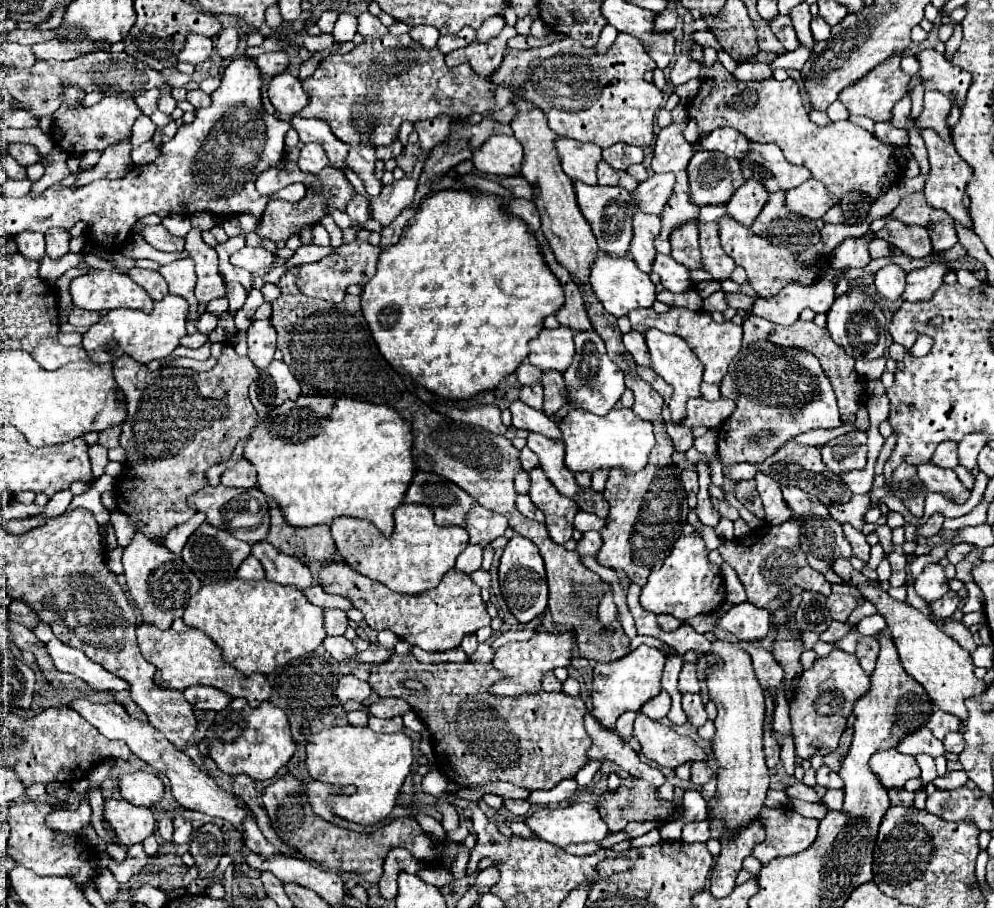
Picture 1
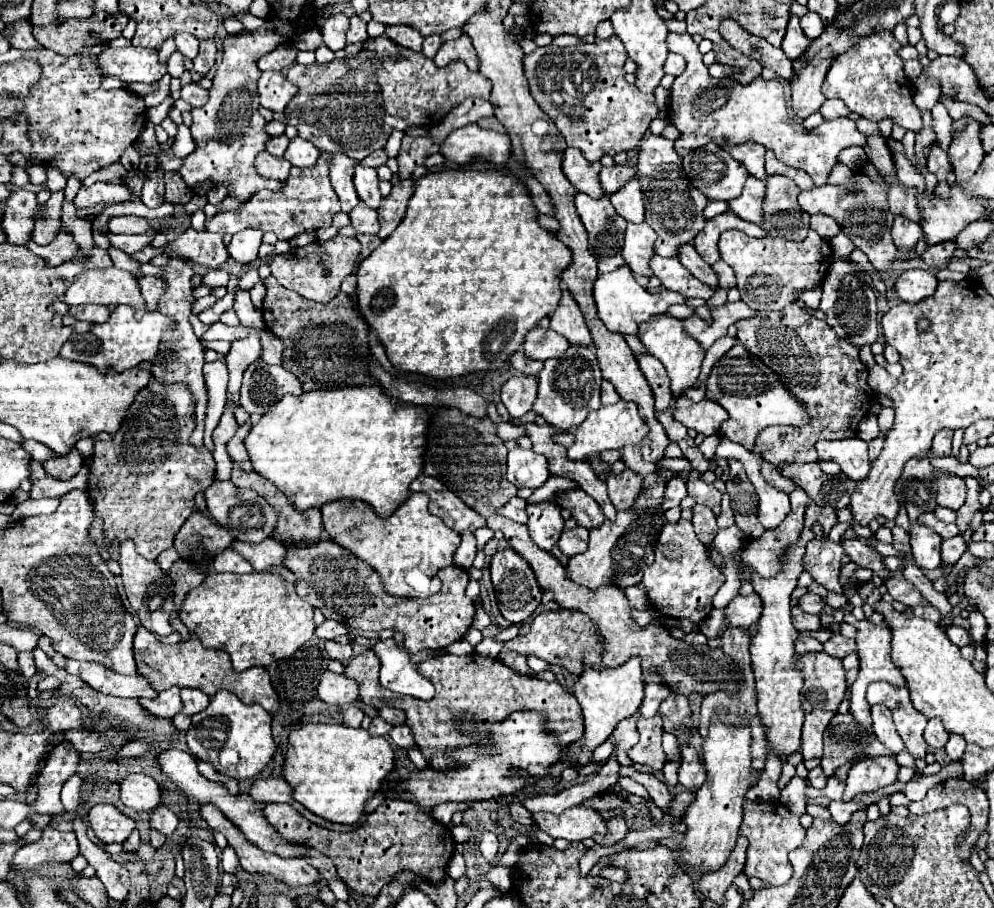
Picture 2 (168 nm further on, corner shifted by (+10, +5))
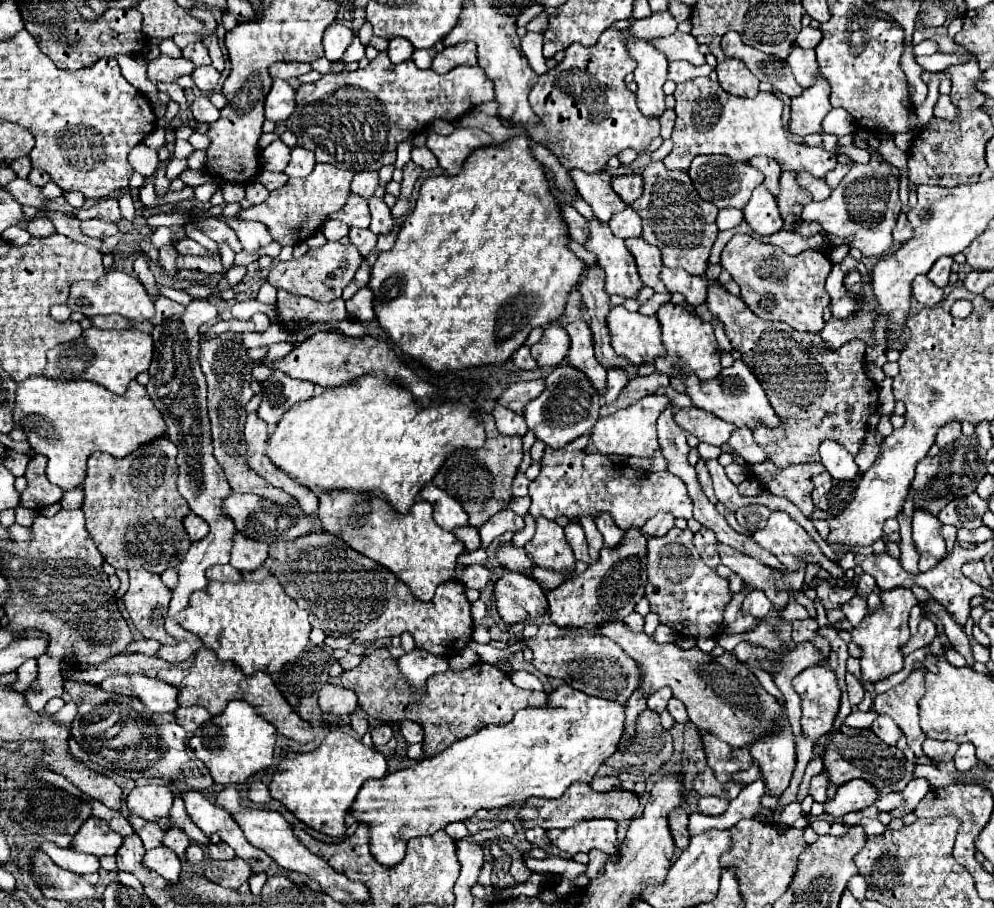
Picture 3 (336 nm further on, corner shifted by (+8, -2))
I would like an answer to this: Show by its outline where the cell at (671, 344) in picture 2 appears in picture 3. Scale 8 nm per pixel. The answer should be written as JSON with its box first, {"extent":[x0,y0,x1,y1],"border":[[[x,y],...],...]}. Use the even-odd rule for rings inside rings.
{"extent":[656,303,720,381],"border":[[[666,303],[658,309],[658,321],[662,325],[662,343],[666,347],[666,357],[656,359],[656,371],[658,373],[674,373],[678,377],[686,375],[696,375],[700,381],[708,381],[720,373],[720,353],[718,353],[718,343],[712,331],[712,325],[702,321],[698,315]],[[682,365],[682,369],[678,369]]]}

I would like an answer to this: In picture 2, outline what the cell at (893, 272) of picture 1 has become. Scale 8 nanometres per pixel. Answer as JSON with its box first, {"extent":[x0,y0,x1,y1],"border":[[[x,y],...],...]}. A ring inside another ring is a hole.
{"extent":[798,174,898,270],"border":[[[856,174],[854,182],[856,182],[856,190],[850,190],[844,184],[842,186],[826,184],[826,186],[814,188],[814,190],[800,192],[798,204],[808,214],[826,214],[826,216],[834,218],[840,224],[840,230],[844,234],[850,232],[848,234],[850,240],[854,242],[856,248],[860,248],[868,256],[872,266],[876,270],[884,270],[884,268],[888,268],[888,264],[892,260],[898,258],[898,248],[894,246],[894,242],[890,238],[890,226],[894,222],[894,216],[888,210],[888,188],[892,182],[886,178],[870,180],[866,174]]]}

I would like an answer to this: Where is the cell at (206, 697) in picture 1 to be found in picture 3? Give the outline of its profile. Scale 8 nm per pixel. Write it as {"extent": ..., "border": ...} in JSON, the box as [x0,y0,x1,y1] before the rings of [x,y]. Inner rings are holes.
{"extent":[174,705,212,731],"border":[[[190,705],[190,707],[178,707],[174,717],[176,717],[178,725],[184,727],[186,731],[196,731],[196,727],[202,725],[204,721],[208,721],[212,715],[202,705]]]}

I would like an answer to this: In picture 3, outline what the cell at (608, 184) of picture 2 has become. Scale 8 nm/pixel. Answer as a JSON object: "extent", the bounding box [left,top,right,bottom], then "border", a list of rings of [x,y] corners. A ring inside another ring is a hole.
{"extent":[612,173,642,205],"border":[[[636,173],[616,175],[616,177],[612,177],[612,189],[616,191],[616,195],[624,203],[632,205],[640,197],[640,193],[642,193],[642,177],[636,175]]]}

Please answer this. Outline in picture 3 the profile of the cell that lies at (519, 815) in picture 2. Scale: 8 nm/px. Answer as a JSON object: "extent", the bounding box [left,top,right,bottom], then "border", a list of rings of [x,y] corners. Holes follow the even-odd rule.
{"extent":[526,827,550,847],"border":[[[540,827],[528,829],[528,831],[526,831],[526,839],[528,839],[532,845],[536,845],[536,847],[548,847],[548,845],[550,845],[544,829],[540,829]]]}

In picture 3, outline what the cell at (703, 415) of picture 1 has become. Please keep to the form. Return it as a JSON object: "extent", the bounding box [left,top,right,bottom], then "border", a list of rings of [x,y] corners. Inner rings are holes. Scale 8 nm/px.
{"extent":[674,407,736,445],"border":[[[690,407],[690,409],[678,409],[674,413],[674,421],[684,429],[688,431],[690,435],[698,437],[700,441],[704,443],[710,443],[710,445],[724,445],[732,431],[736,429],[736,425],[732,423],[726,423],[722,421],[720,417],[704,411],[704,409],[698,409],[698,407]]]}

